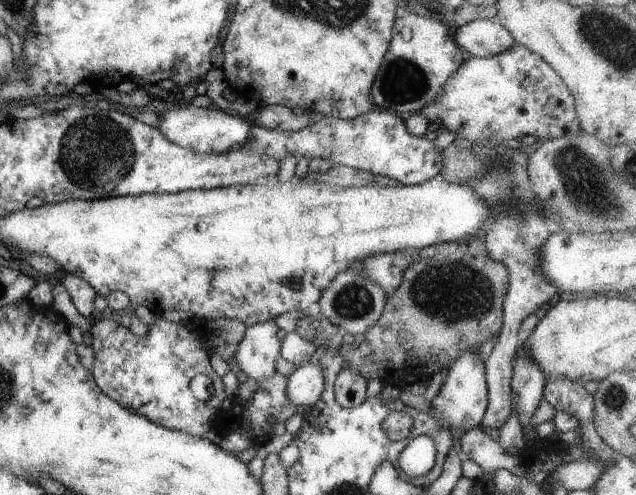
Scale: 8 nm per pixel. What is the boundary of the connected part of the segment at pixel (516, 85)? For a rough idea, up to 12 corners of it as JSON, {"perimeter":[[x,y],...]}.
{"perimeter":[[523,45],[468,56],[430,123],[474,145],[582,133],[558,72]]}

